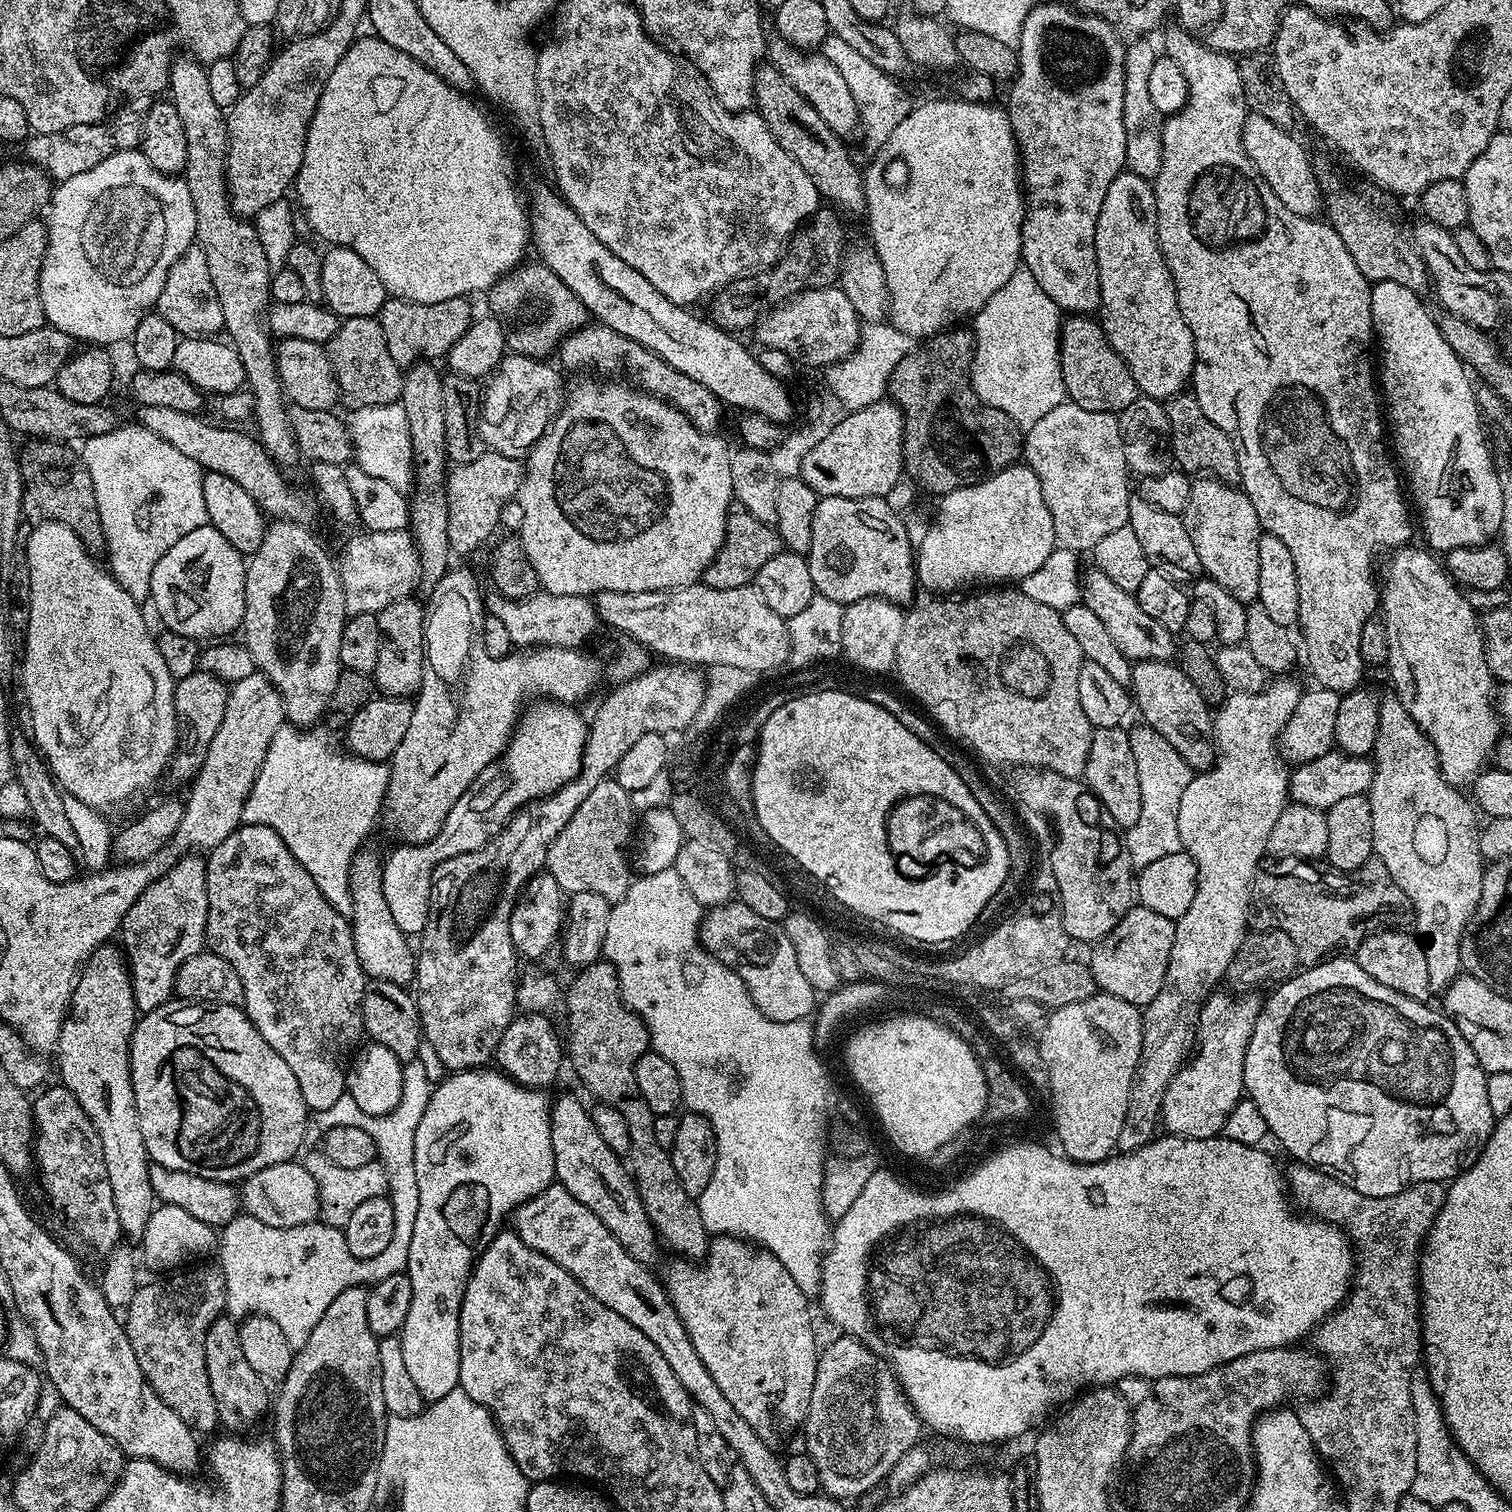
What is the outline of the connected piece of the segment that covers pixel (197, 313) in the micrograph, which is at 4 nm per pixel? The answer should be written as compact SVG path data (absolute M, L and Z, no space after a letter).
M199 246L187 248L178 258L178 262L166 274L166 286L162 286L162 294L158 294L155 311L181 337L215 337L224 327L222 306L218 302L218 294L214 290L214 282L210 282L210 266L206 266L206 254Z

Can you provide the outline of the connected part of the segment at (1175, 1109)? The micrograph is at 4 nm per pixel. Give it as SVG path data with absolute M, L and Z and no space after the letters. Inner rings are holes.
M1213 994L1202 1006L1198 1025L1198 1047L1184 1067L1166 1086L1160 1107L1160 1120L1174 1136L1210 1138L1223 1133L1224 1123L1234 1106L1245 1095L1244 1059L1246 1046L1254 1034L1261 997L1256 994Z

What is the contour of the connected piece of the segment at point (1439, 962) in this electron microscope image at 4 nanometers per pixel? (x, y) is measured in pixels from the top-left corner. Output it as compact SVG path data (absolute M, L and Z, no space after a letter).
M1388 694L1388 697L1385 695L1381 699L1378 738L1371 759L1374 761L1372 785L1366 795L1372 811L1372 851L1375 859L1386 866L1398 890L1406 894L1410 912L1416 915L1414 932L1424 945L1430 986L1433 993L1440 994L1461 975L1460 943L1482 894L1486 861L1480 853L1482 828L1479 823L1476 825L1478 812L1467 795L1462 796L1457 787L1444 781L1444 776L1440 773L1438 754L1430 738L1420 729L1418 722L1410 718L1406 706L1402 706L1402 702L1396 699L1395 695Z

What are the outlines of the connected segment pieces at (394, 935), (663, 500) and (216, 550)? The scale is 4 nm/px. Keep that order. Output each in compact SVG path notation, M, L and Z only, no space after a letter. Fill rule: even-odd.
M357 852L350 866L350 890L352 891L352 937L365 977L385 980L395 984L411 985L416 979L417 953L410 945L409 937L394 923L382 894L382 860L372 852Z
M584 380L581 384L571 385L564 401L564 407L556 415L555 420L545 432L544 436L528 451L526 463L524 464L524 481L518 493L518 502L522 506L522 526L518 533L520 545L526 550L526 558L530 558L530 566L534 566L534 574L538 574L538 582L543 591L550 594L566 594L567 596L595 597L598 592L614 590L615 592L671 592L674 588L685 588L697 583L703 577L704 571L714 562L722 542L726 538L726 522L728 521L728 508L734 503L732 494L732 483L730 482L730 458L732 452L726 441L716 432L703 432L698 430L675 406L668 404L665 400L659 400L657 396L651 396L649 392L642 392L635 386L624 384L595 384L592 380Z
M210 526L190 530L186 538L178 538L175 546L170 546L166 554L154 566L150 578L152 591L151 603L156 603L156 612L160 615L163 627L170 632L177 632L197 642L208 642L213 638L228 638L232 631L239 629L244 623L246 610L246 560L240 555L218 530Z

